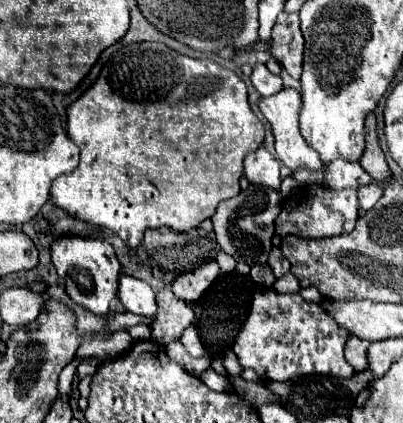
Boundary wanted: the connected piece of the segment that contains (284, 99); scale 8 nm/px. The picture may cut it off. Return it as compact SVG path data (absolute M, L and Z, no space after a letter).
M282 89L280 93L258 101L258 107L260 107L262 115L268 119L270 127L272 127L272 133L274 133L274 139L276 139L276 155L278 155L278 159L290 171L296 171L298 167L306 167L310 171L316 171L316 169L322 167L322 161L306 145L306 141L300 135L300 129L298 129L298 111L300 111L300 105L302 105L302 101L300 101L300 93L296 89Z

